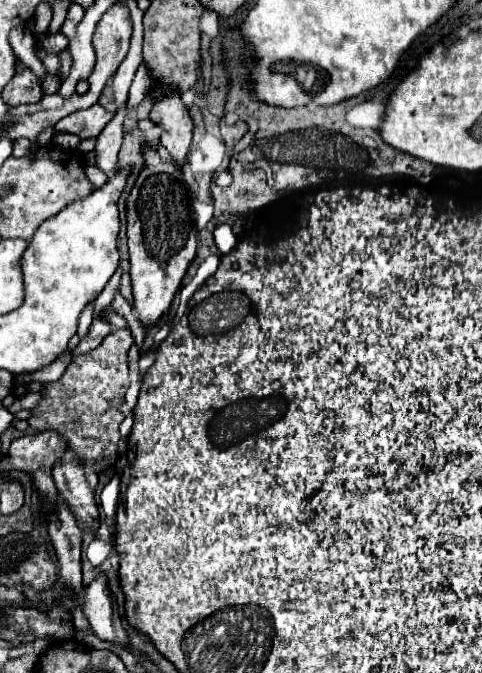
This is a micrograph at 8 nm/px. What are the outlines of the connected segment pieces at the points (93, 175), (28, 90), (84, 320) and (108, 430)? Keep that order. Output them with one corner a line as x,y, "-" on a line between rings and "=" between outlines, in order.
87,165
85,167
85,173
89,181
96,186
96,188
100,188
108,180
107,175
104,174
104,172
102,172
99,168
96,168
96,166
=
18,66
16,76
8,82
8,88
4,88
4,102
10,106
34,104
40,100
40,96
44,96
44,92
38,78
30,68
=
92,304
88,308
84,308
84,312
80,314
80,320
78,320
78,338
80,340
88,334
90,324
92,324
=
122,328
122,330
114,330
112,334
108,334
96,350
76,356
60,380
44,384
44,390
42,390
44,400
32,410
32,418
28,420
28,424
34,430
56,430
58,434
62,434
66,438
70,450
78,456
80,464
90,474
104,472
110,466
106,460
112,454
116,454
116,450
118,450
118,442
120,442
118,426
124,420
120,406
124,406
124,392
130,384
130,380
128,380
128,350
132,344
134,344
134,340
132,340
130,330

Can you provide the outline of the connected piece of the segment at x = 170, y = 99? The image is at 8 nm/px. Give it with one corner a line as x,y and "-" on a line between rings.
172,92
164,96
164,100
154,104
150,112
150,120
164,130
160,144
166,146
176,168
182,170
192,142
192,120
190,120
188,108
180,100
180,96

